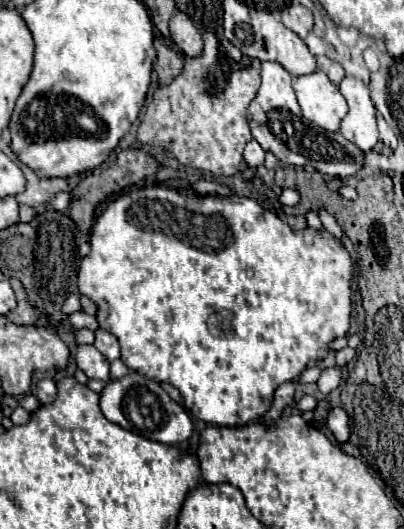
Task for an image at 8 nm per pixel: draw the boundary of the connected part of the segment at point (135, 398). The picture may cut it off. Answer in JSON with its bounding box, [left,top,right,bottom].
[100,370,192,446]

